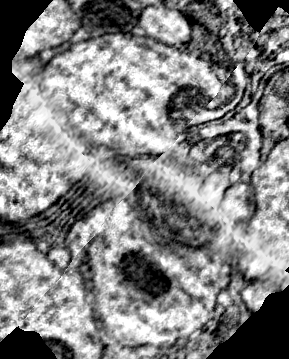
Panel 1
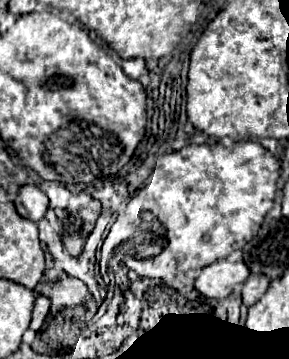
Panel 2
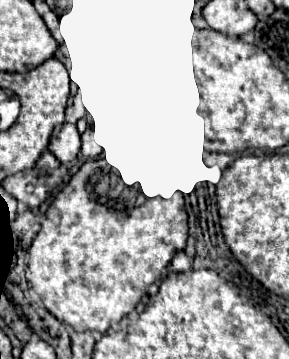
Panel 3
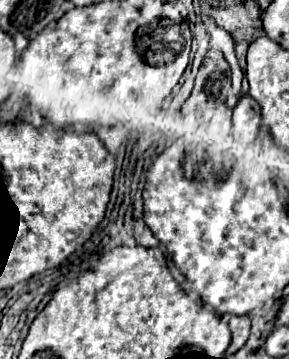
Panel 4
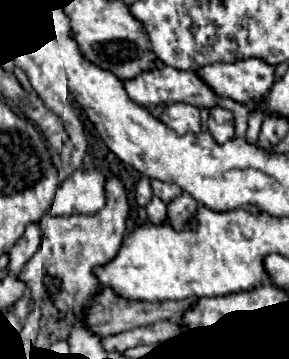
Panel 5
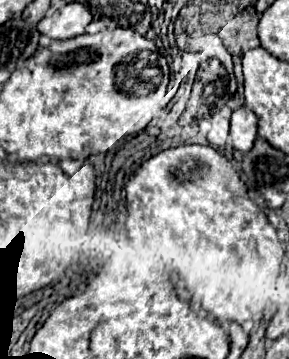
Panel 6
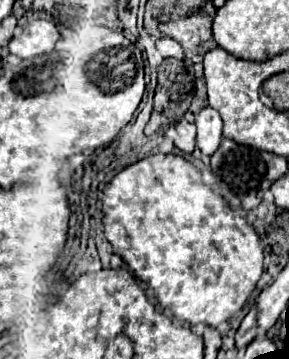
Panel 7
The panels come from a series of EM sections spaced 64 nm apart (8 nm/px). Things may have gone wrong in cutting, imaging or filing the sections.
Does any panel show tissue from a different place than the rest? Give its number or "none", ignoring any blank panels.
5

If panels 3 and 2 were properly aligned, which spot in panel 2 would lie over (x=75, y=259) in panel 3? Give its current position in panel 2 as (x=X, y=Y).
(x=30, y=85)

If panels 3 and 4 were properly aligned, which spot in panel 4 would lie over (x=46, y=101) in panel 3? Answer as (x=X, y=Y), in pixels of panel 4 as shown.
(x=270, y=80)

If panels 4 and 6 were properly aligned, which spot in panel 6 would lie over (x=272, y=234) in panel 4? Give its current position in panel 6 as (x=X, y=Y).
(x=257, y=241)

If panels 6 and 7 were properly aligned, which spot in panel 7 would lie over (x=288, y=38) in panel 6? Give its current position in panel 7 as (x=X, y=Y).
(x=247, y=36)

